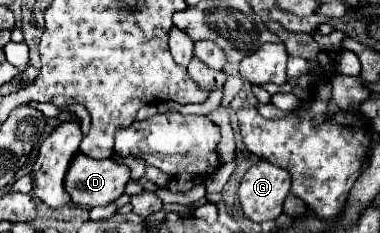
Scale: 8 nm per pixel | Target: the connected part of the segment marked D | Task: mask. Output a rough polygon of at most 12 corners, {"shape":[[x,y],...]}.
{"shape":[[79,153],[67,191],[81,207],[111,205],[131,173],[113,159]]}

